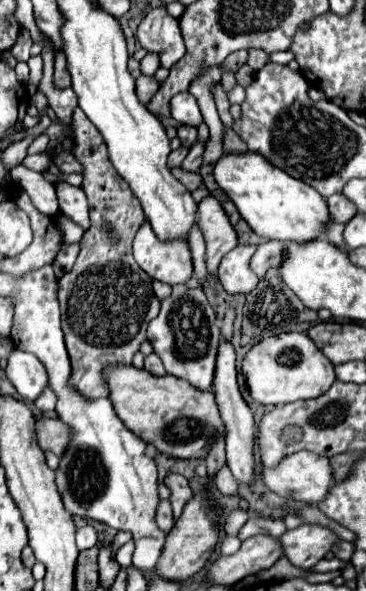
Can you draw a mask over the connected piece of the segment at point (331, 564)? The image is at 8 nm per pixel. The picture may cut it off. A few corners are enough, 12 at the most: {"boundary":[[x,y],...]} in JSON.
{"boundary":[[337,557],[322,559],[311,569],[313,573],[335,571],[347,563]]}

